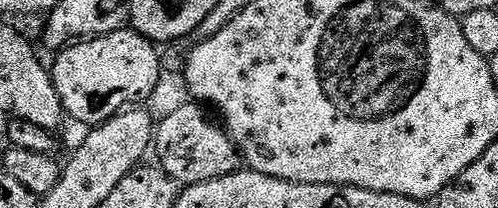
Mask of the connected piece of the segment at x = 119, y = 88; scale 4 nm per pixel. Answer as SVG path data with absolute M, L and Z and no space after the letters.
M125 28L91 41L77 41L61 49L50 73L63 111L87 126L104 124L126 109L140 106L156 93L161 74L151 39Z

